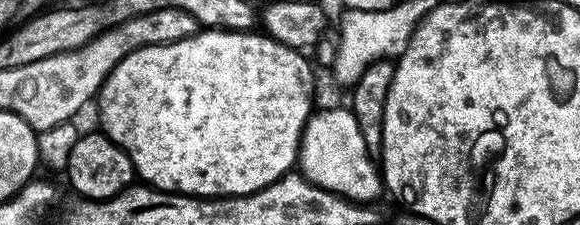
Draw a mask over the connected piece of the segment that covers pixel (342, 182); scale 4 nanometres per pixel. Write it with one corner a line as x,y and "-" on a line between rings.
336,106
333,110
317,109
304,126
304,136
300,139
300,156
298,159
299,173
308,181
337,194
339,198
346,198
357,204
375,203
375,198
385,193
386,187
381,171
374,161
373,155
368,152
368,145
362,136
362,128
358,128
358,120
352,115
351,109

